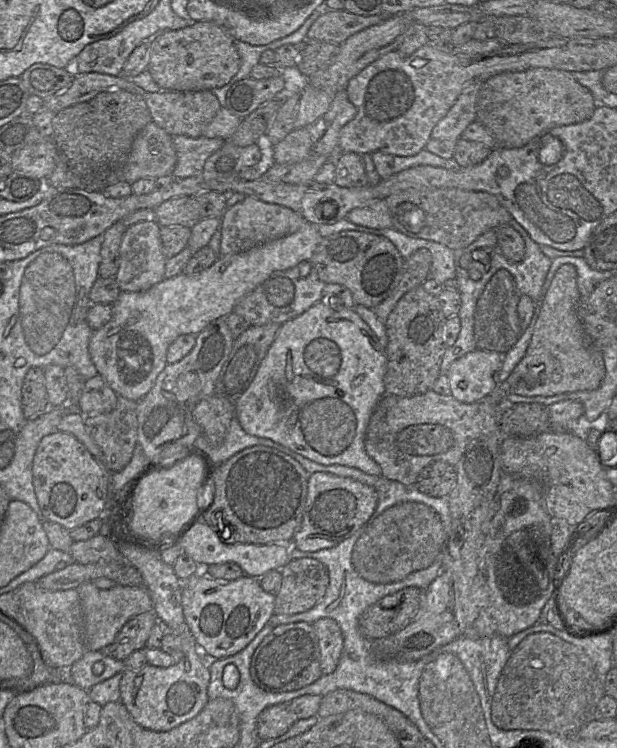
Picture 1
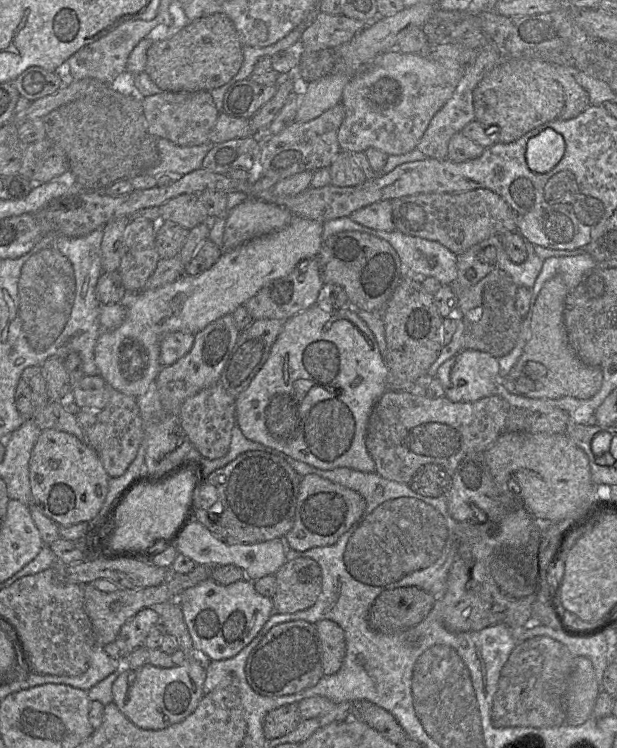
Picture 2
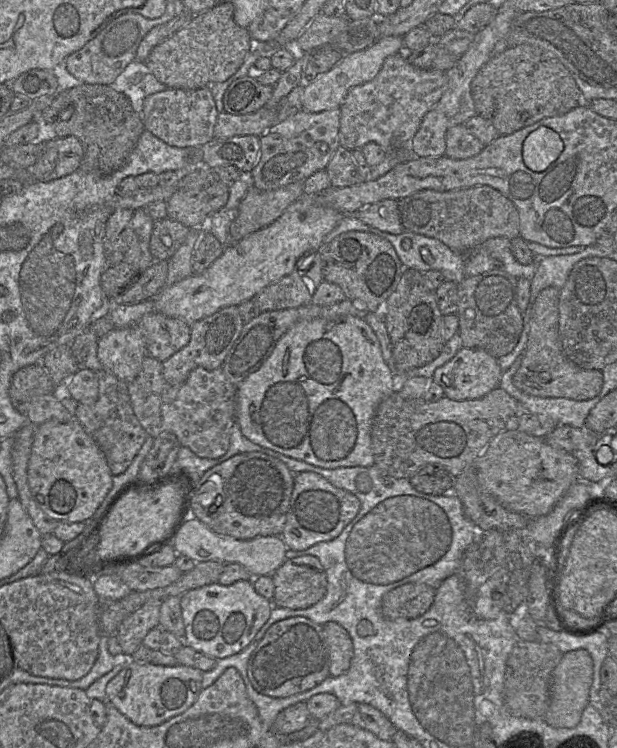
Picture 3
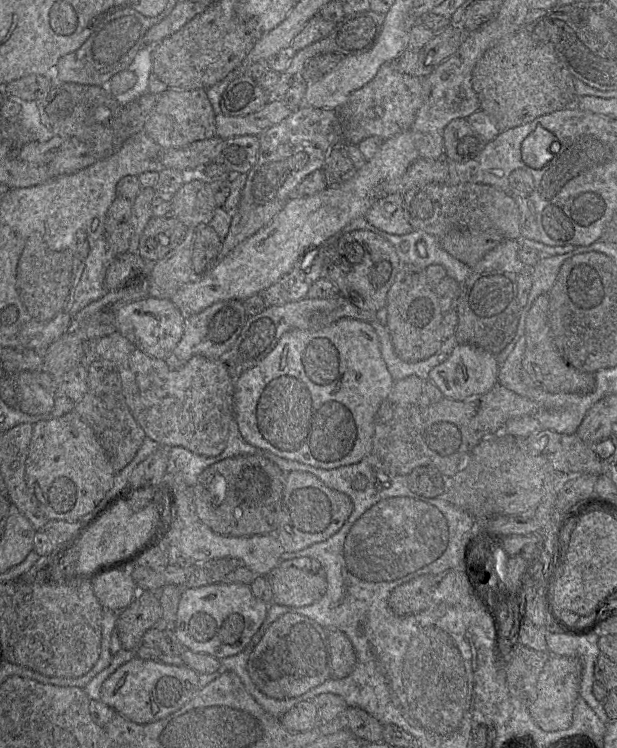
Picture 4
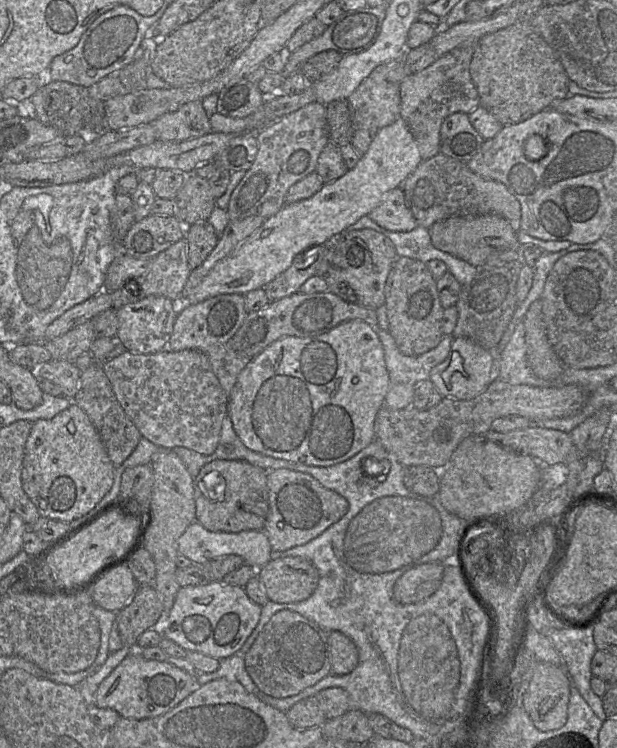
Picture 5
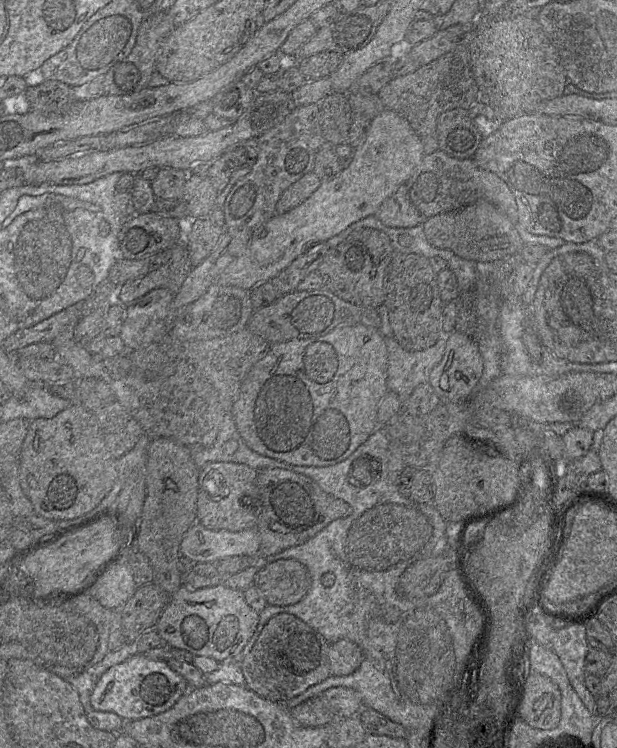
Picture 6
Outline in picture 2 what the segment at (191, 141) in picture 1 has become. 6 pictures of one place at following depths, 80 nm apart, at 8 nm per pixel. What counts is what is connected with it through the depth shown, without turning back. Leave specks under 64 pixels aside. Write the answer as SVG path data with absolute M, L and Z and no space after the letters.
M157 138L156 141L159 153L159 162L154 167L147 169L140 174L151 175L154 177L158 177L159 175L164 173L172 174L176 177L186 175L202 167L203 159L211 150L213 145L215 145L208 142L195 146L179 146L163 138Z

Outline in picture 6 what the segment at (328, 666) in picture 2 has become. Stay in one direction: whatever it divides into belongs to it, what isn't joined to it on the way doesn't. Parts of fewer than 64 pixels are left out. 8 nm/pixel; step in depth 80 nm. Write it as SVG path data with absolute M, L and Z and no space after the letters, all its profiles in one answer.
M340 639L330 642L328 658L331 675L348 676L360 667L364 656L356 643Z

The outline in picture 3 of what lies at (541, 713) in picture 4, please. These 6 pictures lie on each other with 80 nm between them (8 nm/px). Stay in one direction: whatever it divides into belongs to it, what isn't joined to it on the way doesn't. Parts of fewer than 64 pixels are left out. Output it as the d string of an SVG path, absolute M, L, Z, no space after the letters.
M579 649L564 653L552 672L550 702L544 720L555 728L573 728L589 704L589 694L593 678L593 662L586 650Z

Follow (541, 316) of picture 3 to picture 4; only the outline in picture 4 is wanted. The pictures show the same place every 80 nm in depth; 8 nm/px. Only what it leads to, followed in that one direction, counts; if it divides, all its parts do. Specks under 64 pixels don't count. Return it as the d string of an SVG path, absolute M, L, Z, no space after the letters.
M542 294L535 299L525 321L526 347L522 359L522 380L528 387L541 388L550 393L588 394L596 386L595 375L569 365L559 353L548 320L549 297Z

